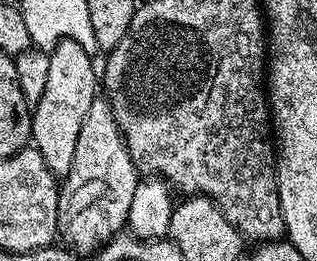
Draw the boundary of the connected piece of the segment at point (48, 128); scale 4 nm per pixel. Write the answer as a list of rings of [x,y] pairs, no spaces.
[[[63,39],[48,52],[51,69],[47,73],[47,85],[43,97],[32,108],[32,146],[45,158],[54,175],[64,177],[71,169],[71,157],[75,157],[75,141],[79,141],[79,128],[87,109],[99,95],[99,71],[93,68],[94,56],[72,39]]]

